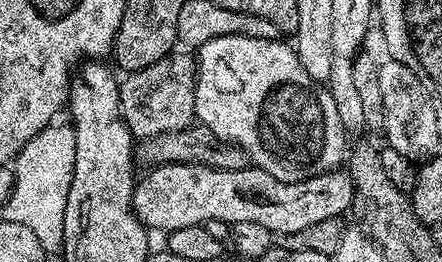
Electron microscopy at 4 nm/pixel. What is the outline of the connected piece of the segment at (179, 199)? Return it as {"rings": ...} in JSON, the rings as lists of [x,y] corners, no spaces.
{"rings":[[[175,162],[151,170],[135,183],[134,215],[147,229],[162,230],[164,234],[205,225],[210,220],[220,220],[229,226],[256,223],[273,234],[291,234],[323,220],[339,218],[353,207],[354,185],[344,170],[330,171],[304,182],[278,180],[255,166],[222,170],[202,163]]]}

